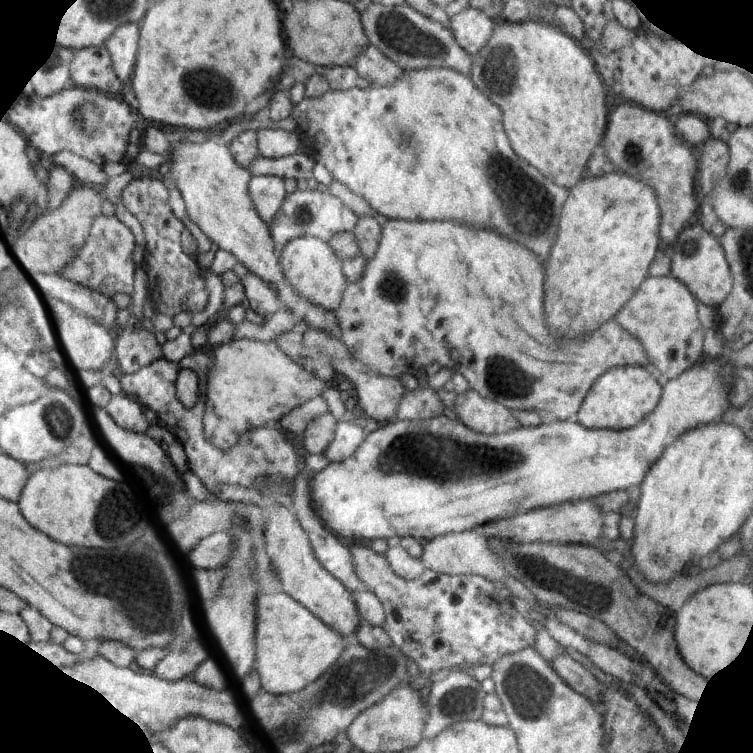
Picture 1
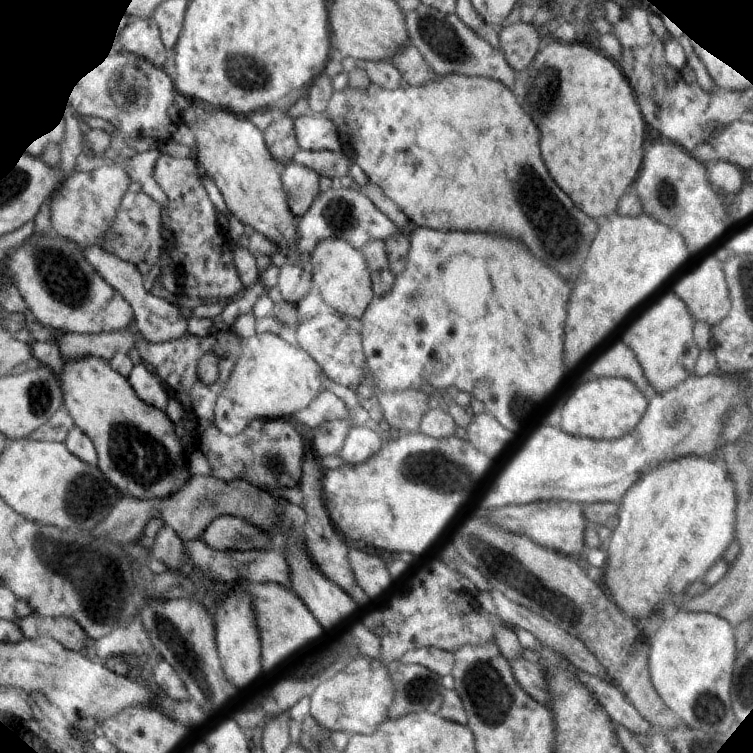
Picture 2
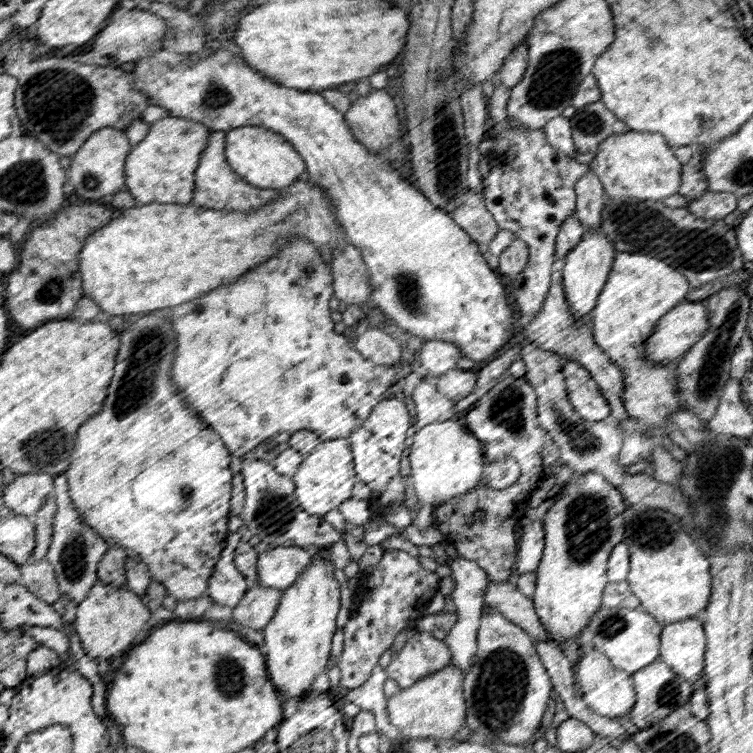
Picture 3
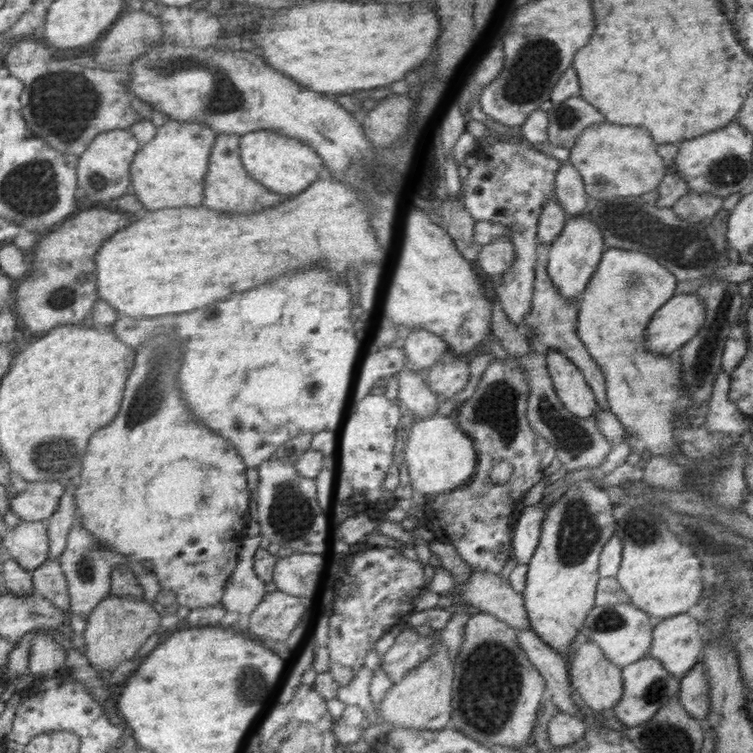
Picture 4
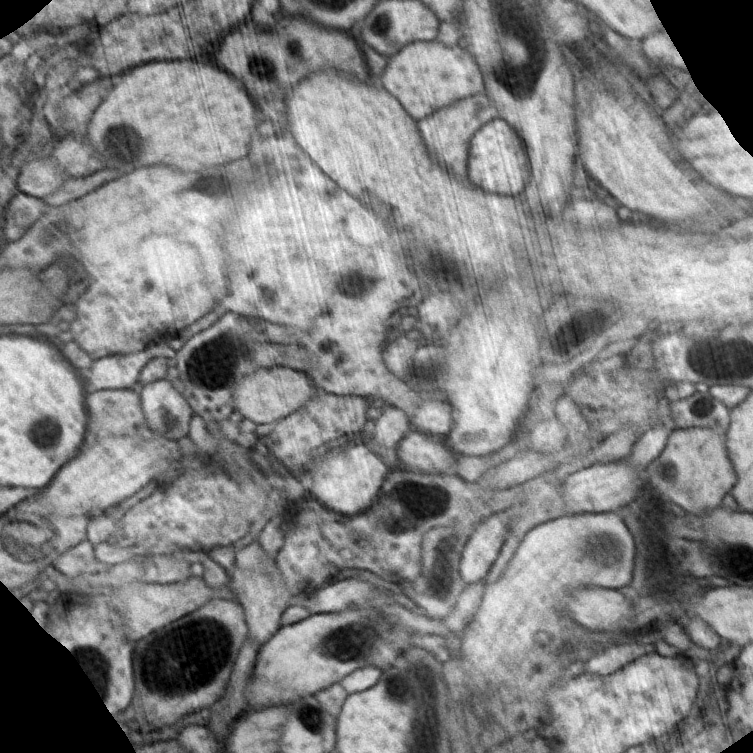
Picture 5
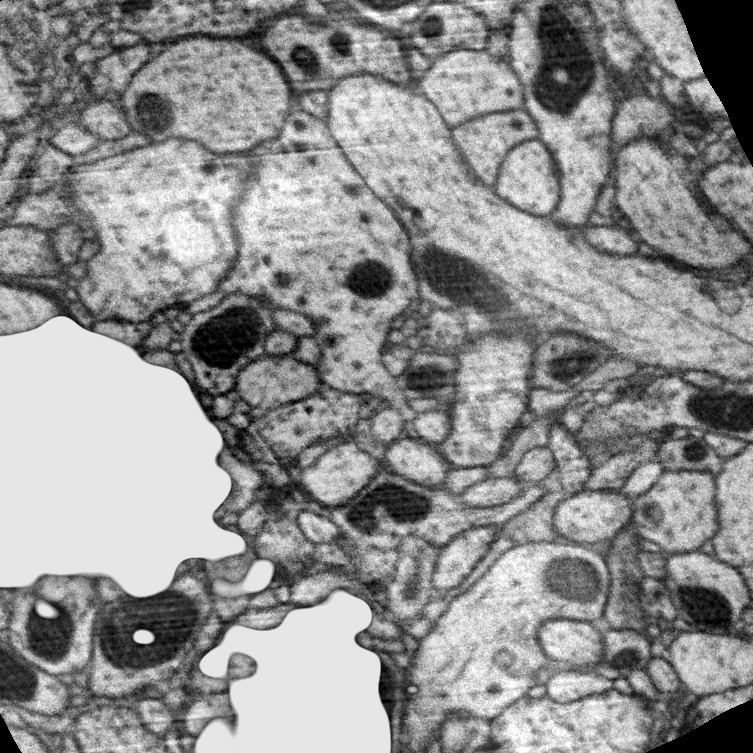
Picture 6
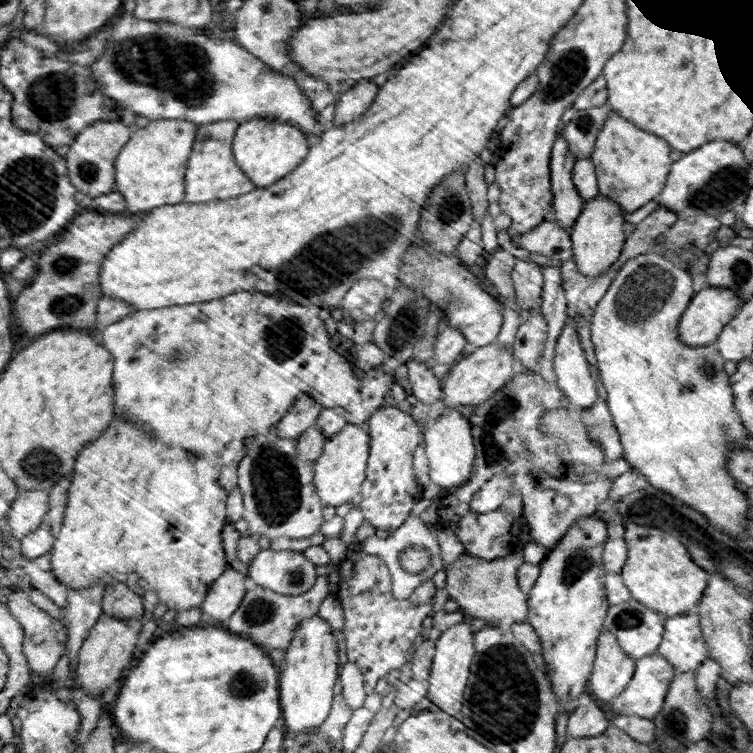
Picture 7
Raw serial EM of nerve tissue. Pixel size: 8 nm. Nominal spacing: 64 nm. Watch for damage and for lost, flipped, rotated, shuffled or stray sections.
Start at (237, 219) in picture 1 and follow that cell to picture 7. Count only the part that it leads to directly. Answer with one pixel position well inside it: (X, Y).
(312, 663)

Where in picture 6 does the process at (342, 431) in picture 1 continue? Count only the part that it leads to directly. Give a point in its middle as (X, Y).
(433, 427)

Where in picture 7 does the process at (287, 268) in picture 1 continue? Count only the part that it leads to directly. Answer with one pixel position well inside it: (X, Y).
(340, 472)

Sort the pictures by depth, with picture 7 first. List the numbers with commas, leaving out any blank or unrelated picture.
7, 6, 5, 4, 3, 2, 1

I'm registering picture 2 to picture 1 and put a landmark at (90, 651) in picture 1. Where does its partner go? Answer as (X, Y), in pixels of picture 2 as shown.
(45, 633)

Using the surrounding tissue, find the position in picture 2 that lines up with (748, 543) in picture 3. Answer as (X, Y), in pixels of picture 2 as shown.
(18, 564)

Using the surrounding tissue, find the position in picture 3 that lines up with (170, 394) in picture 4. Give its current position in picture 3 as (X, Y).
(155, 389)

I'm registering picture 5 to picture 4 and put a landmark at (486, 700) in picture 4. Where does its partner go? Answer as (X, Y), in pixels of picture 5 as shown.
(173, 660)

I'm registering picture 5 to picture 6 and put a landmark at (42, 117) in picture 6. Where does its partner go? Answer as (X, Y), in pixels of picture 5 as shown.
(9, 166)

